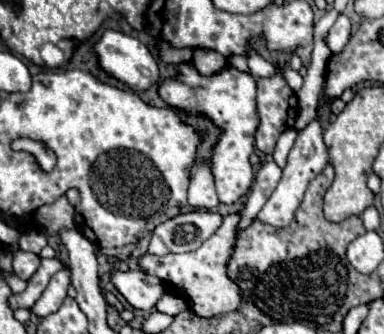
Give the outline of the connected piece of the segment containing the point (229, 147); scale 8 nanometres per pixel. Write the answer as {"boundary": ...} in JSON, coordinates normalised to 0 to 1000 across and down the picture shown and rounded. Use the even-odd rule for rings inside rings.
{"boundary":[[[479,186],[458,204],[458,228],[417,246],[411,281],[438,317],[479,329],[495,347],[536,347],[573,383],[573,419],[547,461],[552,527],[573,605],[620,605],[651,569],[661,539],[661,509],[646,473],[661,455],[661,401],[677,371],[667,329],[667,234],[599,192],[552,228],[526,228],[500,186]]]}

